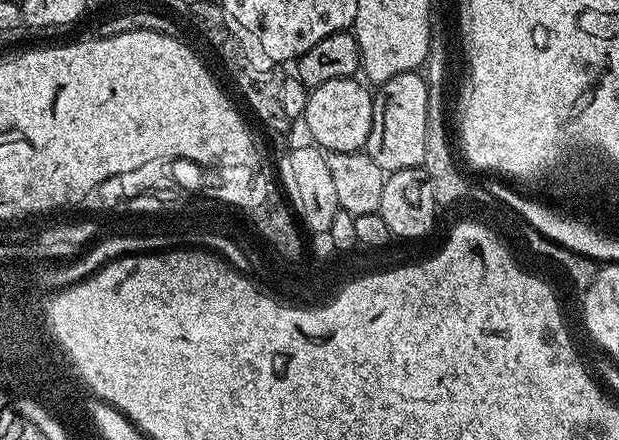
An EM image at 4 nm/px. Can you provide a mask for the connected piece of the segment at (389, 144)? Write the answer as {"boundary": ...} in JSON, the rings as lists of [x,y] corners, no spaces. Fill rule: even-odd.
{"boundary":[[[418,71],[397,73],[395,77],[380,83],[371,97],[373,102],[373,126],[369,126],[366,154],[381,166],[385,174],[397,170],[422,168],[425,162],[425,134],[427,133],[427,82]]]}

